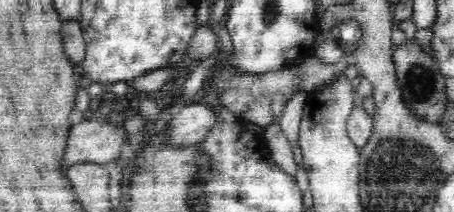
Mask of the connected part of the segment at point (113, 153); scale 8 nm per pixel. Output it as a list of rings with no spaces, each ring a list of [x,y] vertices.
[[[90,118],[72,125],[62,157],[62,169],[78,163],[111,166],[119,159],[122,146],[127,144],[124,126],[117,127],[111,118]]]

